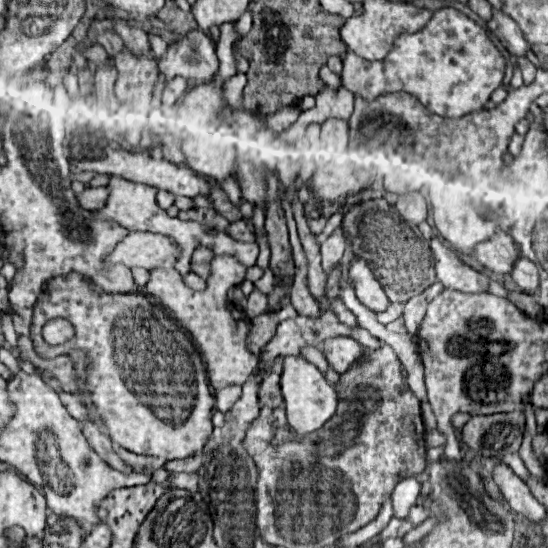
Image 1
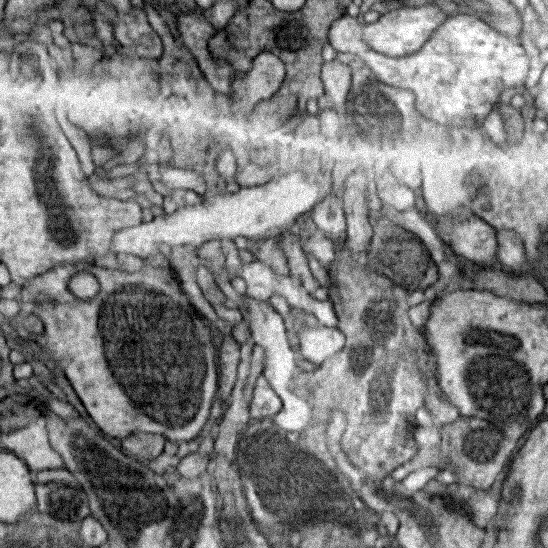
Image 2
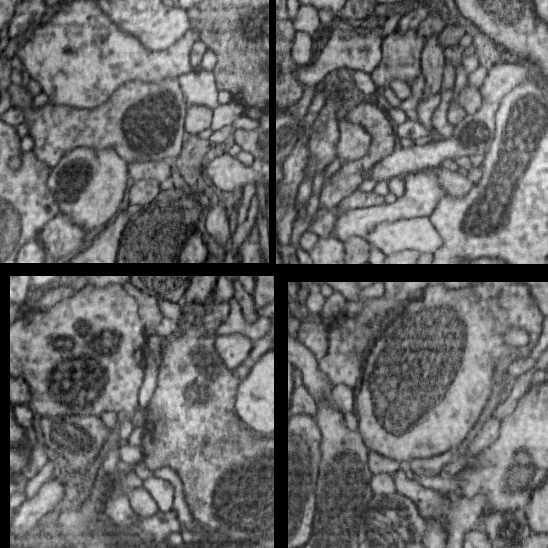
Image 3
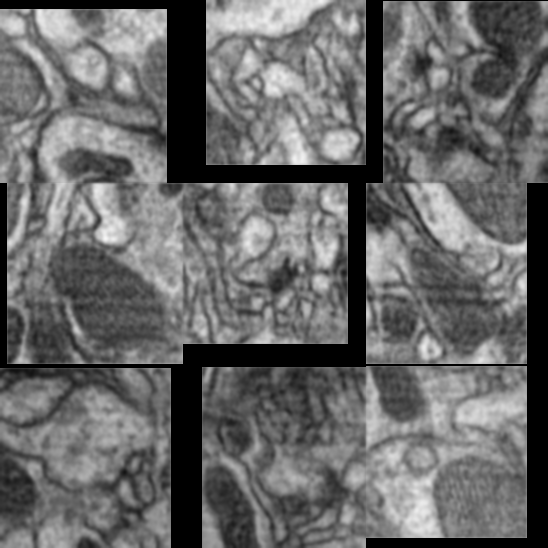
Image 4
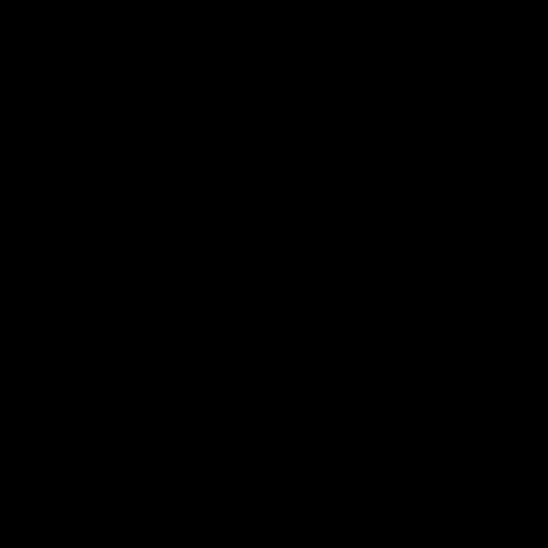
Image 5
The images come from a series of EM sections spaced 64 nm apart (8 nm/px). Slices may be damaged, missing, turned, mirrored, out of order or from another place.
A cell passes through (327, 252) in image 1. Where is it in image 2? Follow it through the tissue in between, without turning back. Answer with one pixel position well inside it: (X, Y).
(328, 215)

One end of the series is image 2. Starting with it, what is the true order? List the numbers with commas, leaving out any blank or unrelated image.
2, 4, 3, 1

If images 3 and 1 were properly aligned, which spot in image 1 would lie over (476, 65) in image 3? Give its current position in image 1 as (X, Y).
(63, 74)

